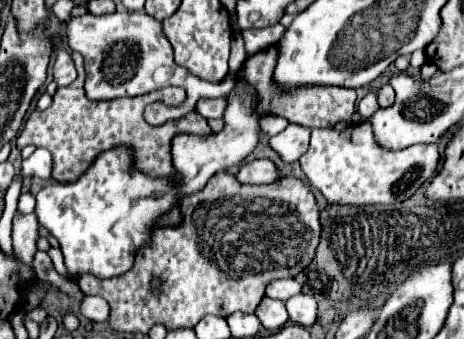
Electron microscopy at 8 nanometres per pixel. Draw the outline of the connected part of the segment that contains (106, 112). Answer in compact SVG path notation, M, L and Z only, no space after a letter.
M73 52L73 60L77 68L77 80L65 88L57 88L53 104L43 112L35 110L17 138L19 148L33 144L51 152L53 181L61 184L75 182L87 172L87 168L91 168L101 152L113 150L115 146L127 146L135 160L133 166L137 170L143 170L143 174L149 174L153 178L171 176L175 174L175 168L171 166L171 138L175 134L213 134L207 120L197 112L187 114L183 120L153 128L143 118L143 108L147 106L143 102L135 104L133 98L119 98L113 102L89 100L83 90L83 56L79 52Z

